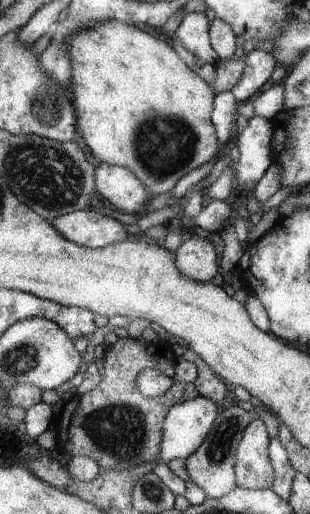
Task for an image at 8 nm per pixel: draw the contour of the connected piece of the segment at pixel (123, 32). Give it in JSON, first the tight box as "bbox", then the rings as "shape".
{"bbox":[65,21,218,196],"shape":[[[105,21],[95,23],[89,28],[82,29],[79,33],[72,33],[68,36],[68,39],[65,39],[65,46],[72,59],[72,76],[69,90],[71,90],[72,103],[76,107],[77,128],[80,129],[85,144],[89,146],[89,150],[94,154],[97,161],[128,168],[137,177],[140,177],[145,188],[149,188],[155,196],[158,196],[159,194],[171,192],[172,188],[185,175],[215,158],[218,136],[215,136],[215,125],[211,124],[211,110],[213,110],[216,94],[211,84],[198,73],[193,72],[193,69],[185,64],[184,59],[167,42],[163,42],[163,40],[143,32],[143,30],[137,30],[136,26],[121,21]]]}

